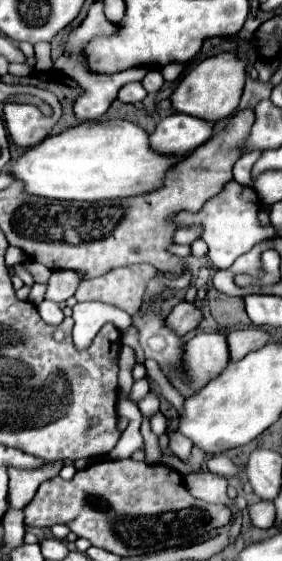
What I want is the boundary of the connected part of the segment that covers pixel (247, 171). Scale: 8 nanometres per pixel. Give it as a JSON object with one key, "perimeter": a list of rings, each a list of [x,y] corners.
{"perimeter":[[[247,152],[243,154],[235,166],[233,166],[233,180],[239,182],[239,184],[251,184],[251,166],[255,164],[255,160],[259,158],[261,152]]]}

